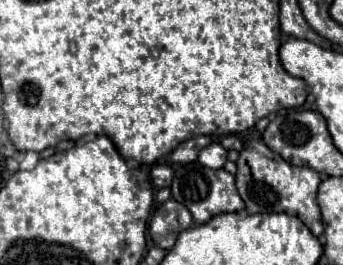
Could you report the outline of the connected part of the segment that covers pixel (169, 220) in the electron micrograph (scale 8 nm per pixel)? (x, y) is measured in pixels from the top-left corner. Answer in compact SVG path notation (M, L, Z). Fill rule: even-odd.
M168 199L164 205L160 205L152 219L150 219L150 237L152 241L162 247L162 249L172 249L172 245L176 243L176 237L180 231L188 229L192 225L192 215L190 211L180 205L174 199Z

